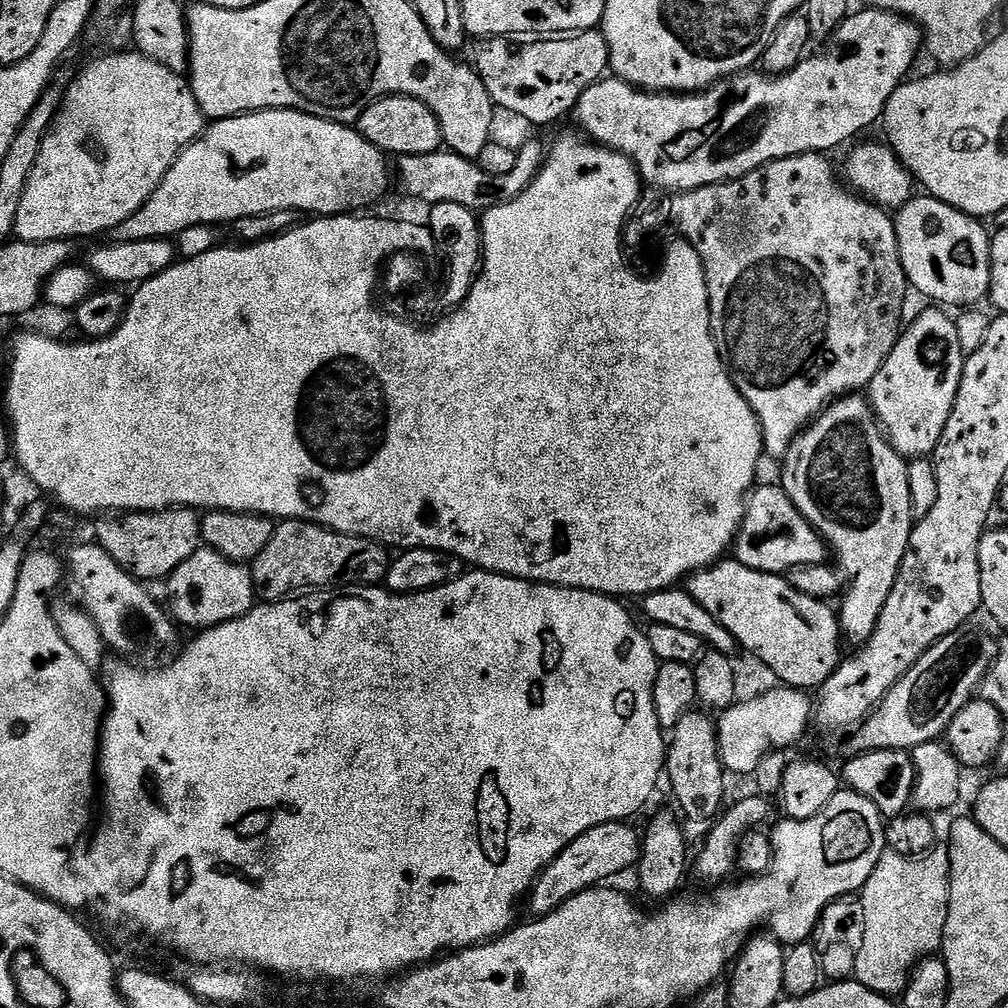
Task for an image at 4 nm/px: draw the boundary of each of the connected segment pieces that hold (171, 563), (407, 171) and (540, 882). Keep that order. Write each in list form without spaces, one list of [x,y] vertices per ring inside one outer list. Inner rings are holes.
[[[191,508],[129,512],[121,516],[108,514],[95,521],[97,524],[94,540],[106,550],[106,554],[110,554],[110,558],[114,558],[114,562],[118,562],[118,566],[122,566],[137,580],[163,581],[202,546],[200,521],[201,517]]]
[[[534,138],[526,142],[526,146],[518,149],[514,170],[506,174],[486,174],[486,170],[478,167],[475,160],[467,160],[457,152],[447,150],[417,156],[401,156],[394,164],[394,180],[395,183],[396,180],[400,183],[400,188],[406,195],[425,200],[425,205],[454,202],[458,206],[471,208],[477,214],[483,214],[494,206],[518,198],[518,194],[527,190],[536,173],[540,171],[545,155],[545,145],[540,145],[539,139]]]
[[[628,822],[594,826],[594,830],[590,830],[585,836],[579,836],[577,840],[570,842],[570,846],[566,846],[566,850],[558,854],[558,858],[548,863],[548,867],[532,885],[526,897],[528,908],[533,912],[531,915],[536,918],[548,916],[570,897],[611,881],[608,880],[611,876],[616,876],[627,868],[635,869],[640,859],[642,836],[632,826]]]

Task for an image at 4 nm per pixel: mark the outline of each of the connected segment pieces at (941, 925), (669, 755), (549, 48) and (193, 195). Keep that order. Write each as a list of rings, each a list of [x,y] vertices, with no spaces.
[[[936,846],[928,855],[921,856],[919,859],[904,859],[902,856],[895,854],[885,855],[882,863],[876,867],[876,872],[870,874],[866,887],[859,893],[859,899],[862,909],[865,911],[865,942],[862,944],[862,950],[858,951],[856,969],[854,979],[862,986],[866,986],[872,992],[878,992],[882,996],[896,998],[904,992],[909,983],[909,979],[921,961],[935,957],[940,952],[940,943],[944,937],[946,930],[946,914],[948,913],[948,895],[950,894],[950,862],[948,861],[948,853],[943,847]]]
[[[687,713],[672,730],[674,738],[672,740],[671,737],[665,757],[666,778],[672,784],[672,790],[681,808],[679,808],[679,811],[682,814],[684,812],[692,820],[709,819],[708,821],[711,821],[719,815],[719,812],[723,809],[722,802],[725,803],[726,800],[726,773],[720,760],[720,748],[717,742],[715,721],[694,713]]]
[[[589,30],[587,32],[578,32],[575,34],[565,35],[563,38],[513,38],[510,36],[489,36],[487,38],[480,38],[475,41],[476,44],[472,48],[472,57],[470,63],[480,76],[480,81],[486,86],[486,90],[490,94],[493,105],[498,108],[505,108],[506,110],[514,110],[514,114],[522,114],[522,118],[530,118],[533,126],[540,126],[540,124],[552,124],[555,120],[560,120],[564,115],[571,113],[575,109],[578,98],[584,93],[591,84],[596,83],[609,71],[608,67],[608,43],[604,37],[603,31]]]
[[[270,108],[267,112],[249,112],[209,123],[198,139],[181,152],[170,166],[166,178],[150,194],[148,201],[126,222],[112,229],[115,243],[167,240],[182,230],[199,224],[231,225],[254,214],[270,214],[274,210],[313,212],[316,218],[356,214],[367,204],[380,200],[390,184],[390,160],[355,127],[344,122],[323,120],[292,108]]]

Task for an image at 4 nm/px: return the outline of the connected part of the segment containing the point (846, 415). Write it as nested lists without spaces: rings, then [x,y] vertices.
[[[849,394],[833,400],[800,435],[792,439],[782,464],[784,493],[823,538],[834,560],[836,556],[835,563],[846,581],[846,591],[838,604],[843,639],[847,643],[849,640],[852,646],[862,645],[874,634],[882,606],[886,606],[886,598],[890,598],[890,590],[894,590],[914,527],[908,481],[909,461],[894,450],[884,435],[871,403],[863,395]]]

